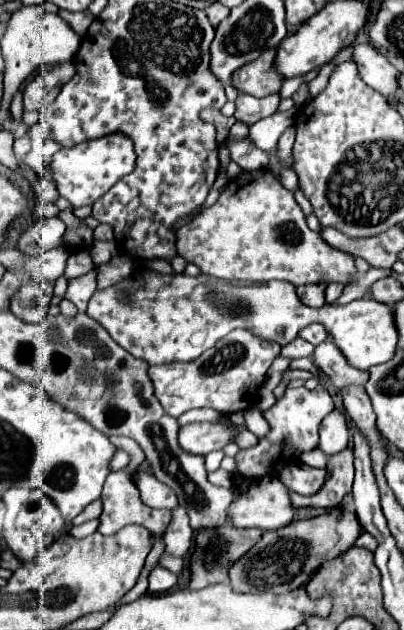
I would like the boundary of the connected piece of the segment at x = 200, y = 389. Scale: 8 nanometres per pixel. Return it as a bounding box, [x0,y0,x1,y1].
[148,330,280,418]

